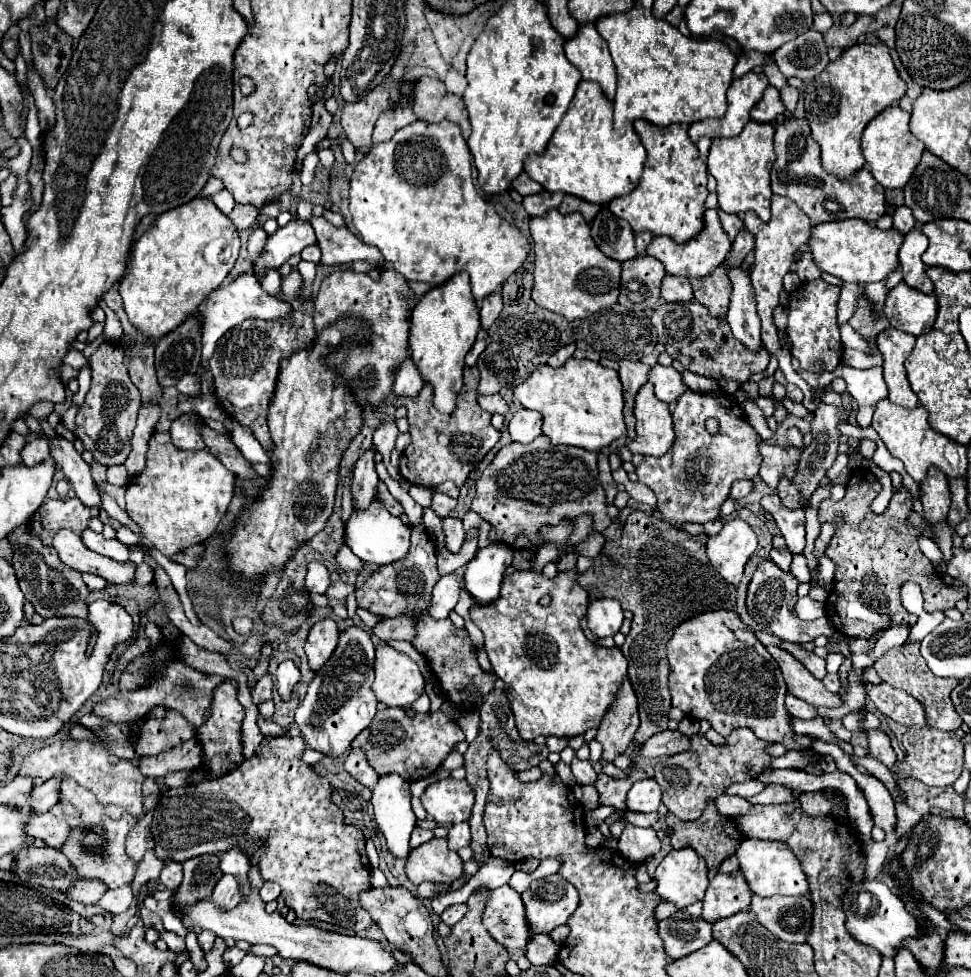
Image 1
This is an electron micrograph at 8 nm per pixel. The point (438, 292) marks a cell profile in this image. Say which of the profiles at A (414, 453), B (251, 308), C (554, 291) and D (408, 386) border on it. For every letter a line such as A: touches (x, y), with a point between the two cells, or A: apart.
A: touches (455, 399)
B: apart
C: apart
D: touches (417, 368)

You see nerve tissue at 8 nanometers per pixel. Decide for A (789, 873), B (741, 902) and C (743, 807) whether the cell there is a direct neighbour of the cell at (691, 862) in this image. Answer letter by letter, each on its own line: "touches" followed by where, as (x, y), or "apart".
A: apart
B: touches (706, 890)
C: apart

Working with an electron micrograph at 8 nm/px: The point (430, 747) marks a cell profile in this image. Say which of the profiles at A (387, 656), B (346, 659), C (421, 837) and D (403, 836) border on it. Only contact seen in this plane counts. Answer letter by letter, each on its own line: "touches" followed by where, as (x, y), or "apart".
A: touches (397, 706)
B: touches (363, 729)
C: apart
D: touches (397, 774)

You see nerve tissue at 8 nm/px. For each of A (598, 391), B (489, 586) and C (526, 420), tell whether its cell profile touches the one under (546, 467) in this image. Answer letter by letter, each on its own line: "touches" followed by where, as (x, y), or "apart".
A: touches (568, 445)
B: touches (508, 545)
C: touches (528, 442)

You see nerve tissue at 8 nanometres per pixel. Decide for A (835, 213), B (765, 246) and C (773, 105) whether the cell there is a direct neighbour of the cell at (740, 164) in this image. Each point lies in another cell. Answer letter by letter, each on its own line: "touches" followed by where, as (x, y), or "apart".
A: touches (773, 161)
B: touches (757, 214)
C: touches (761, 122)

